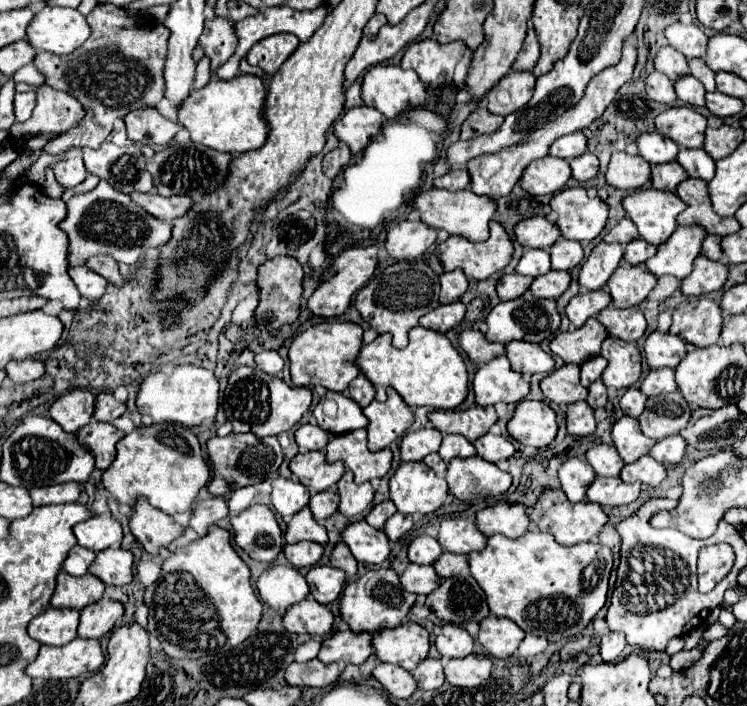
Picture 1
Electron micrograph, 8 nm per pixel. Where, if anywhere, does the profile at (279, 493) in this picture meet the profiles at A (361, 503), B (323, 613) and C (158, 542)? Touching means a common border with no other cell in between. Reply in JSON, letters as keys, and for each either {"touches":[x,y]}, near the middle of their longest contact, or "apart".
{"A":"apart","B":"apart","C":"apart"}

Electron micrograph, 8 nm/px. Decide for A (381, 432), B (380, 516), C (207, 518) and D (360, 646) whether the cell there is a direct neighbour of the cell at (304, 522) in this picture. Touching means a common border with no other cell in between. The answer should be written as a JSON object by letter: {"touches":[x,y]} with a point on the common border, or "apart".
{"A":"apart","B":"apart","C":"apart","D":"apart"}

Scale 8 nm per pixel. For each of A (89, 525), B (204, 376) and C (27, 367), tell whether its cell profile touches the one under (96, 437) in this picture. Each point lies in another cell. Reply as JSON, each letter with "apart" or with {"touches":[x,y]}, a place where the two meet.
{"A":"apart","B":"apart","C":"apart"}

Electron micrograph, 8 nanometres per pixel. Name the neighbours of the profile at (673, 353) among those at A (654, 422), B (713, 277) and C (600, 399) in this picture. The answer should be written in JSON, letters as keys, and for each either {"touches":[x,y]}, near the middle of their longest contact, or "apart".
{"A":"apart","B":"apart","C":"apart"}

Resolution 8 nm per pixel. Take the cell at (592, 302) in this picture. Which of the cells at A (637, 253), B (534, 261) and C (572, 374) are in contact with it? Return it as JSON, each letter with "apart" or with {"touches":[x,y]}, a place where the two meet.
{"A":"apart","B":"apart","C":"apart"}

